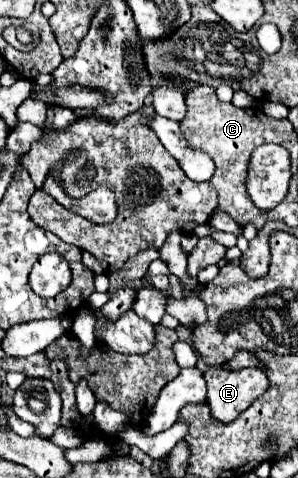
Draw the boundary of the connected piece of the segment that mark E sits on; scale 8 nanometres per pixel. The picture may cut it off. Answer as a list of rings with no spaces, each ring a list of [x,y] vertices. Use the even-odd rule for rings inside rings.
[[[212,366],[204,372],[204,380],[208,386],[206,404],[218,422],[234,420],[268,388],[266,374],[258,368],[226,372],[224,368]]]

